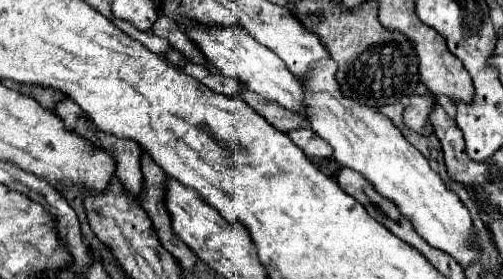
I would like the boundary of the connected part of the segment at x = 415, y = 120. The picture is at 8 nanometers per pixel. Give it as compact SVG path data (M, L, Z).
M415 94L411 96L409 106L403 112L403 120L409 128L417 130L417 133L428 136L433 132L429 121L429 108L433 108L435 98L431 94Z

